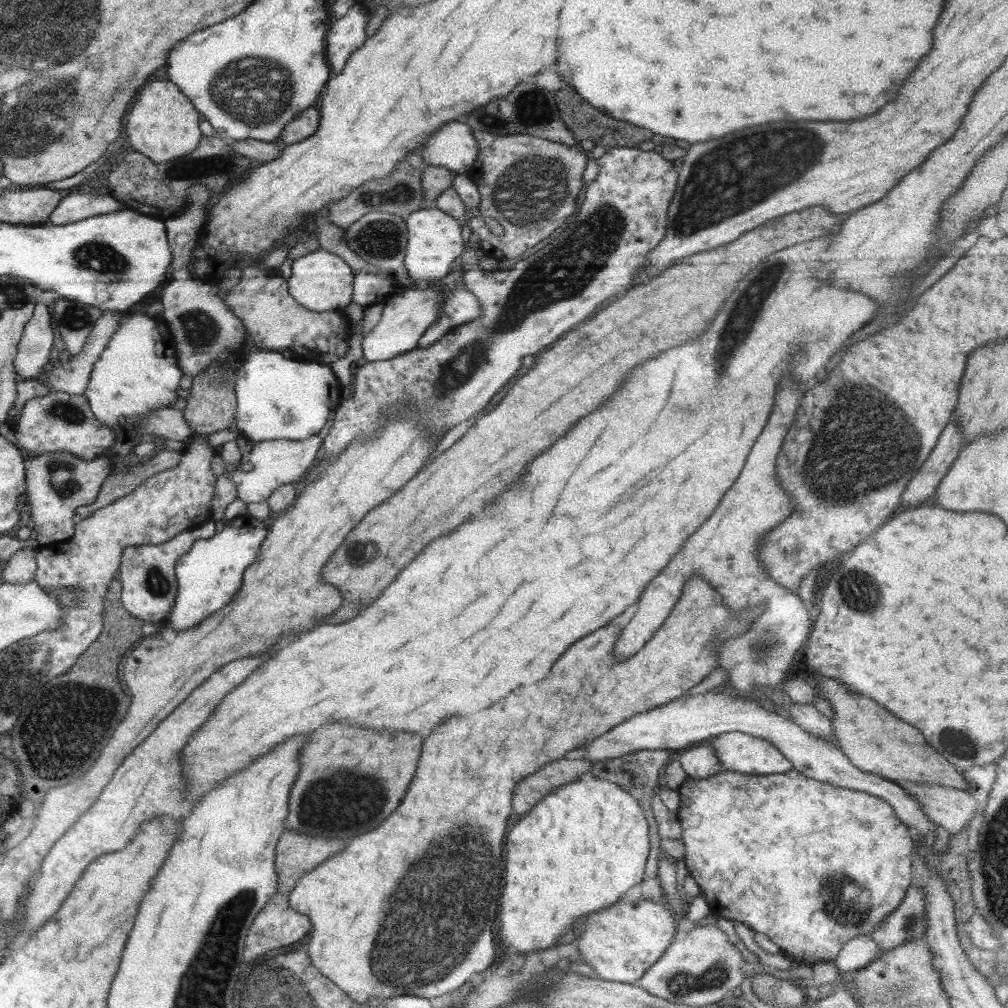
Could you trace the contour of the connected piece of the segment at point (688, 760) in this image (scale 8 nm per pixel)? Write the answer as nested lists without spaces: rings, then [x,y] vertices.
[[[710,743],[691,749],[686,748],[680,754],[679,762],[688,777],[695,779],[707,778],[725,771],[721,761],[717,758],[715,748]]]

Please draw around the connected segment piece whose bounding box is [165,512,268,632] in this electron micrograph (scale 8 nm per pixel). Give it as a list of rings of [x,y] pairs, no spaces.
[[[245,512],[233,519],[233,525],[226,526],[214,534],[213,538],[194,542],[192,548],[176,561],[178,593],[174,607],[165,620],[166,626],[176,632],[194,628],[212,612],[230,604],[242,586],[244,571],[256,561],[256,555],[267,534],[266,524]]]

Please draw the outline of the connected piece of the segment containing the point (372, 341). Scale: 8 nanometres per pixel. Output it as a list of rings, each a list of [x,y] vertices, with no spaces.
[[[412,285],[408,290],[395,295],[383,306],[382,316],[378,325],[370,332],[366,332],[362,340],[363,361],[384,361],[397,357],[420,345],[429,327],[436,321],[442,309],[443,291],[419,291]]]

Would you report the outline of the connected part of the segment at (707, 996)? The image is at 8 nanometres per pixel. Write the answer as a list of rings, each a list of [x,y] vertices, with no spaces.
[[[713,925],[696,926],[687,933],[677,932],[677,936],[674,936],[666,951],[662,953],[662,957],[650,966],[642,977],[634,981],[634,985],[642,987],[658,998],[676,1004],[706,1006],[732,996],[733,990],[740,987],[742,980],[747,977],[742,971],[742,962],[744,961],[741,952],[735,948],[733,943],[730,943],[726,933],[720,927],[717,928]]]

